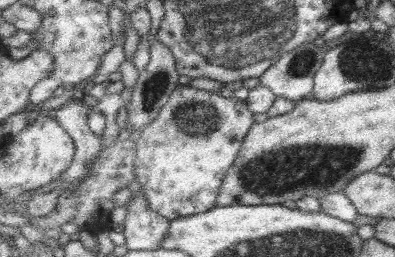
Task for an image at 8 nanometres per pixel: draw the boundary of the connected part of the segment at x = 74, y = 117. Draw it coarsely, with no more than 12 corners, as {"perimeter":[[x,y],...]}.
{"perimeter":[[80,94],[53,114],[75,141],[60,180],[78,184],[104,141],[89,126]]}

